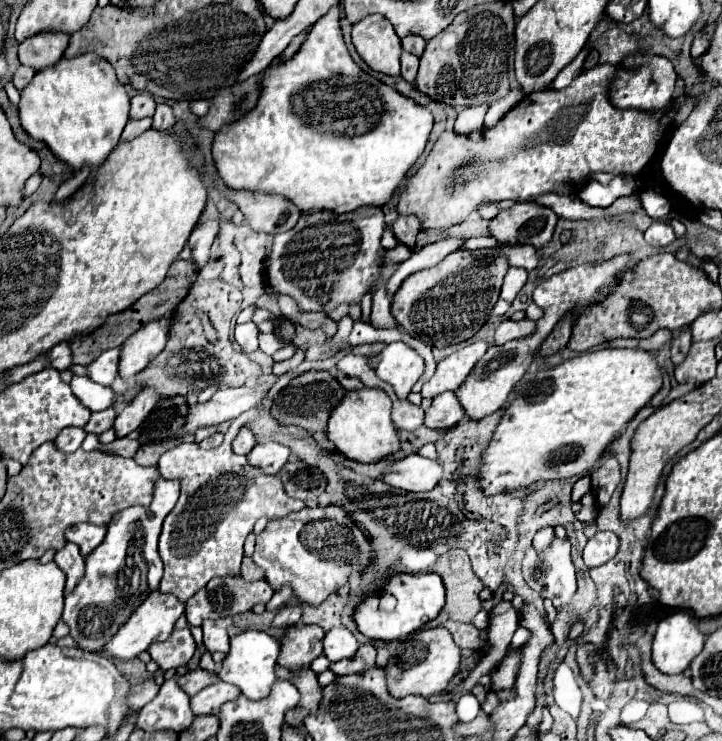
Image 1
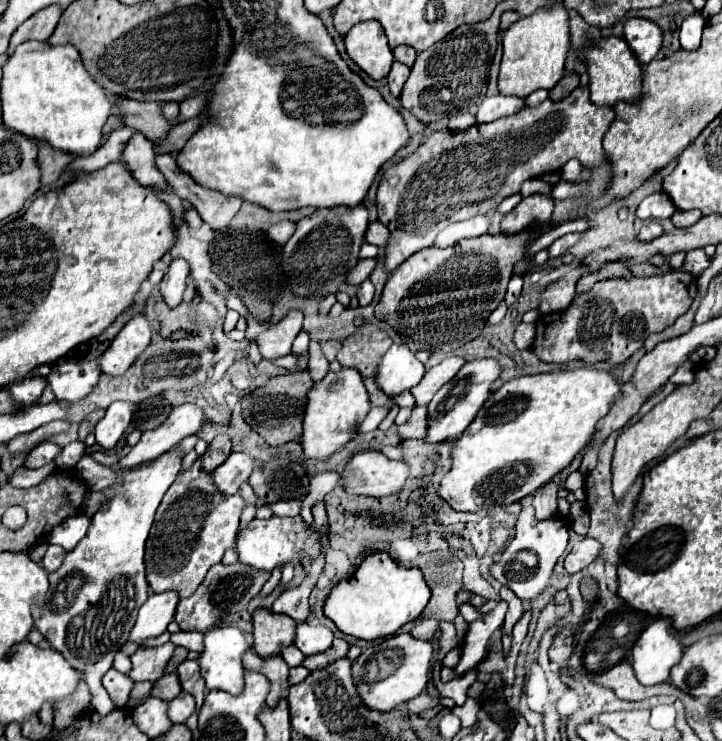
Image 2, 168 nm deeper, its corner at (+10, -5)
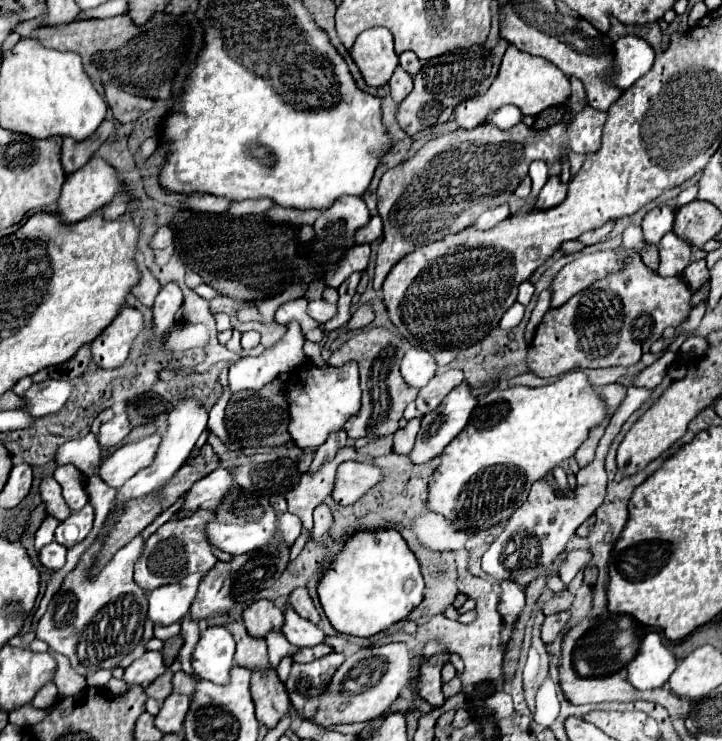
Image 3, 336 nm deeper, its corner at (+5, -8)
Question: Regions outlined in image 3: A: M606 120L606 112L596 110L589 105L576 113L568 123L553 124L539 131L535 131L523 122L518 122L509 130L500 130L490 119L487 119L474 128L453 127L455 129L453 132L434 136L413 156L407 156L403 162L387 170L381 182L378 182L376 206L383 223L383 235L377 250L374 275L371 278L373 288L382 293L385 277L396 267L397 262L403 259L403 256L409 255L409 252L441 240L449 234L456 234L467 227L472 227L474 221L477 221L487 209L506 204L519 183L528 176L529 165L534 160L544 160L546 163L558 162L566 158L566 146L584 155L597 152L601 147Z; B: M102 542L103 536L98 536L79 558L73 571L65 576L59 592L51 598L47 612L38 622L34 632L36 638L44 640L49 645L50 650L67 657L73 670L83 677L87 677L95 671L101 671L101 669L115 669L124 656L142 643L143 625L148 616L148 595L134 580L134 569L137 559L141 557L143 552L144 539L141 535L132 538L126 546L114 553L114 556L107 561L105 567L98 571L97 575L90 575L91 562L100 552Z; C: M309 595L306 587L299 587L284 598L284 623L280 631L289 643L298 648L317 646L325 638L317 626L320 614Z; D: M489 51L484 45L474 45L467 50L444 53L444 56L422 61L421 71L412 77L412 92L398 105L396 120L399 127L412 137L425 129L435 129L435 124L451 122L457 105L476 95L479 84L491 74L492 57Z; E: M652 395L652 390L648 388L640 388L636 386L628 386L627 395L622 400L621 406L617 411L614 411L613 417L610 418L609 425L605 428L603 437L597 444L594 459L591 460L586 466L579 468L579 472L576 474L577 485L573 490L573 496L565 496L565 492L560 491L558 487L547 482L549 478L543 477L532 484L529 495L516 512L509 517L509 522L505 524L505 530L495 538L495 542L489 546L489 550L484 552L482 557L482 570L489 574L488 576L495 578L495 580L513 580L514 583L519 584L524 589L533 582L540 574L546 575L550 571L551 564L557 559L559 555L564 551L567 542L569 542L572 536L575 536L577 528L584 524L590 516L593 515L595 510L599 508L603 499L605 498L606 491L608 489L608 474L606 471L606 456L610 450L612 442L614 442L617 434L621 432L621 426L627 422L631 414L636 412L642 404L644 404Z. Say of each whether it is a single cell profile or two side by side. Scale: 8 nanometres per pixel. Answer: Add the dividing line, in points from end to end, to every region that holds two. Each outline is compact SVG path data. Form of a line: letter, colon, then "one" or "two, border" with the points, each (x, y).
A: one
B: one
C: two, border (285, 604), (287, 603), (299, 615), (316, 625)
D: one
E: one

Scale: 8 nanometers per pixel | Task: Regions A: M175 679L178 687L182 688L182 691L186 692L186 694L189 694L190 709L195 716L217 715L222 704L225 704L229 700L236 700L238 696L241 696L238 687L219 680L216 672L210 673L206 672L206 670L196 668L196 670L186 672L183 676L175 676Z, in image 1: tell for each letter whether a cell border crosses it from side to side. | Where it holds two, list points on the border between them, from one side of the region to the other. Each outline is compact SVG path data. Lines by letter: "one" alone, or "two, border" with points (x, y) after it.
A: two, border (218, 680), (214, 680), (190, 696)

